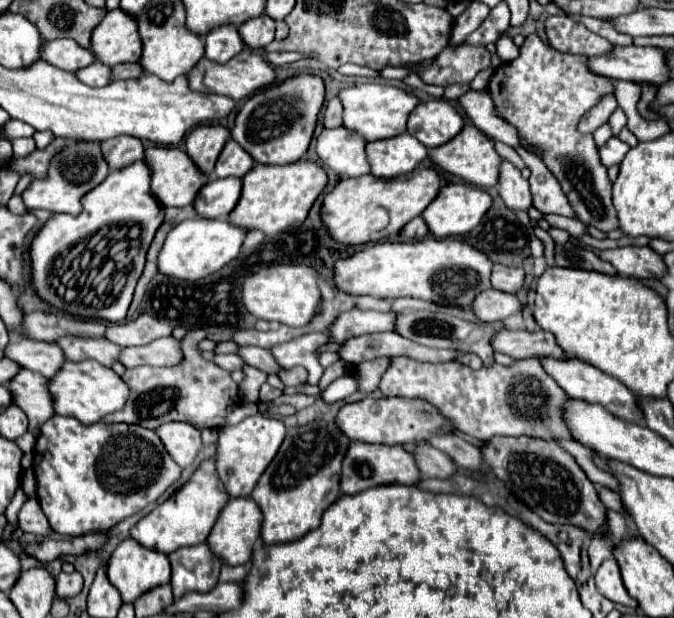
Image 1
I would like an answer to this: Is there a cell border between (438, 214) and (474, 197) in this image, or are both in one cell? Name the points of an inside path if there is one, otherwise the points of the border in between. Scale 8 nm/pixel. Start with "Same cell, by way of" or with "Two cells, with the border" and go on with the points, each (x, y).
Same cell, by way of (467, 208)

